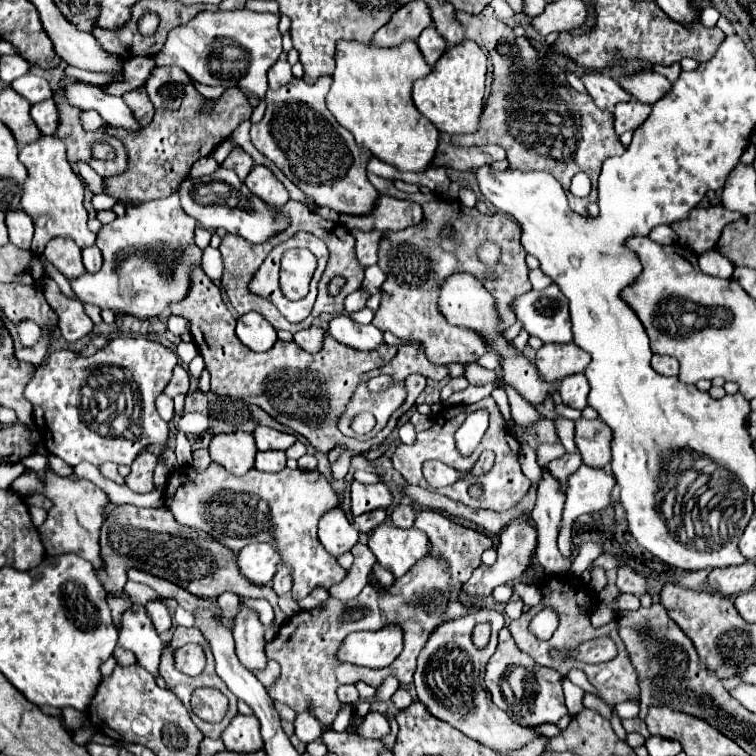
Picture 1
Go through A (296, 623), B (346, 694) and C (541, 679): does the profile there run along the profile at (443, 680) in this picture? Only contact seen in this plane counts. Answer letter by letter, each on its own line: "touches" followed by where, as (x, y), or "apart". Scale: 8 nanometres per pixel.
A: touches (441, 625)
B: apart
C: touches (490, 693)

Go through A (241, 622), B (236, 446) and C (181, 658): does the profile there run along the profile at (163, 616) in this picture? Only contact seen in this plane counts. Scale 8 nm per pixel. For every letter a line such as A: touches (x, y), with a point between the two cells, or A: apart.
A: apart
B: apart
C: apart

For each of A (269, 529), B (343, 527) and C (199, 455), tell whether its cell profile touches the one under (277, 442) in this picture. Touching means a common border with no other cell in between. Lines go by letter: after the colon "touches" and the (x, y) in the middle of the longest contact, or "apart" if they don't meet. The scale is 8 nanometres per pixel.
A: apart
B: apart
C: apart

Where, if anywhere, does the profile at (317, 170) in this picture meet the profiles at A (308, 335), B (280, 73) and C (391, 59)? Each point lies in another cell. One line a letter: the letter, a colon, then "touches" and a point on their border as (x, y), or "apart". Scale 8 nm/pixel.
A: apart
B: touches (281, 86)
C: touches (340, 124)

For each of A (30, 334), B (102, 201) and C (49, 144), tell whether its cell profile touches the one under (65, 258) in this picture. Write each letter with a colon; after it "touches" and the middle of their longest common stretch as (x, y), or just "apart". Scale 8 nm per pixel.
A: apart
B: apart
C: touches (62, 237)

